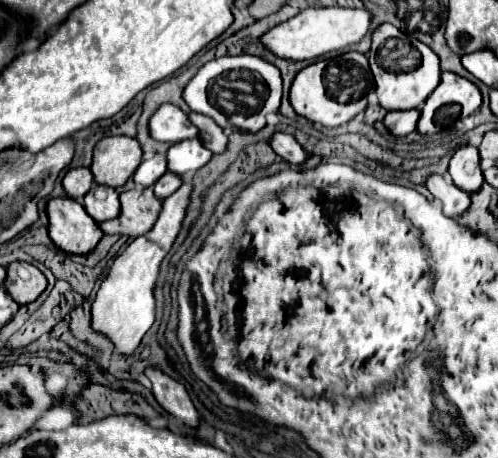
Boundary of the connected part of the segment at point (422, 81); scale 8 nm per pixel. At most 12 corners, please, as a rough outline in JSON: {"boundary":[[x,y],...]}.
{"boundary":[[383,22],[367,58],[385,110],[421,108],[437,54]]}

